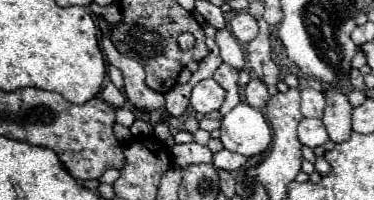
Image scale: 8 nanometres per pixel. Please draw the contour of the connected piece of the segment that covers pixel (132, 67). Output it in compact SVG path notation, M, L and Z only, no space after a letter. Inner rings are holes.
M101 34L101 48L103 48L109 64L117 66L123 72L123 78L125 78L125 94L127 94L127 98L135 106L145 108L145 110L163 108L163 104L165 104L163 94L147 88L147 84L145 84L145 70L141 68L141 64L137 60L119 54L115 50L109 34Z

